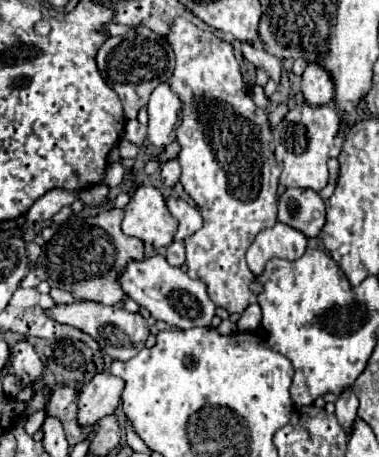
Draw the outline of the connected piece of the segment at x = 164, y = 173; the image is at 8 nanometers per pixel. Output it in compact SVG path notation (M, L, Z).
M167 160L165 164L161 164L161 182L169 188L173 188L181 178L181 166L179 160Z

